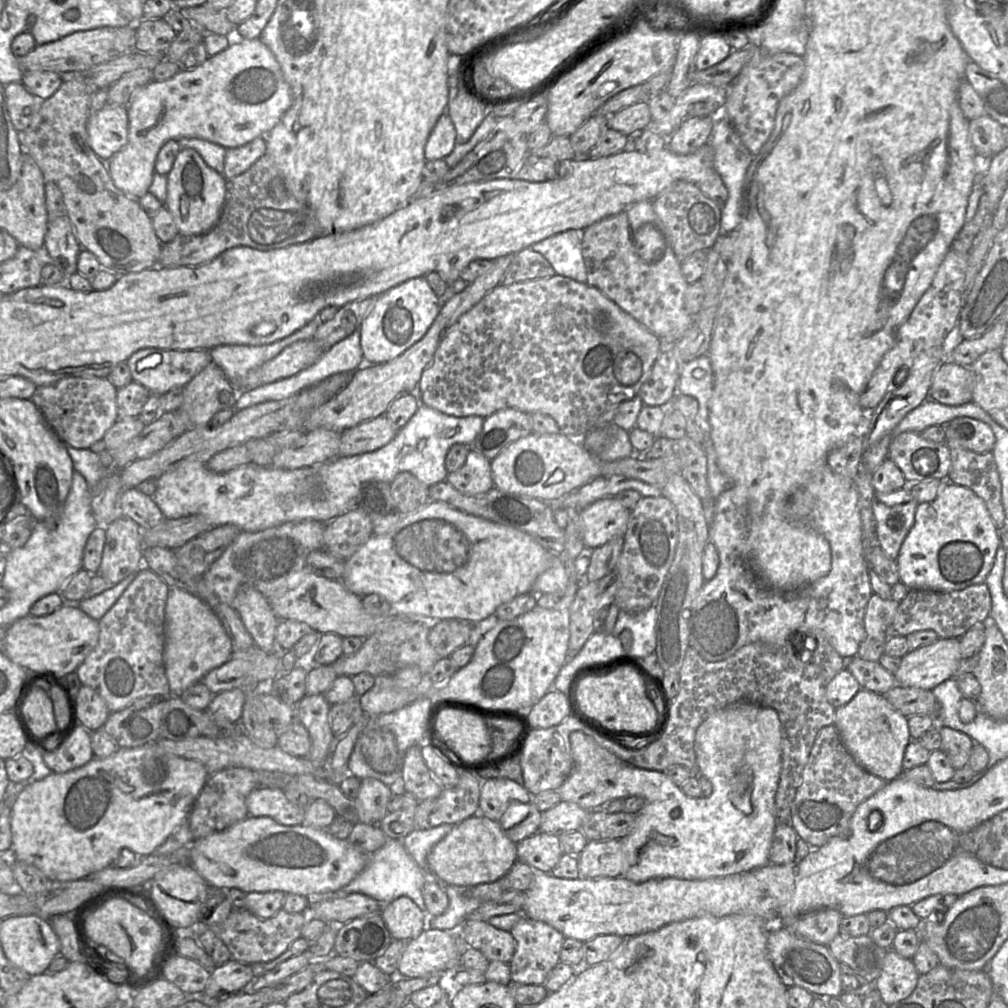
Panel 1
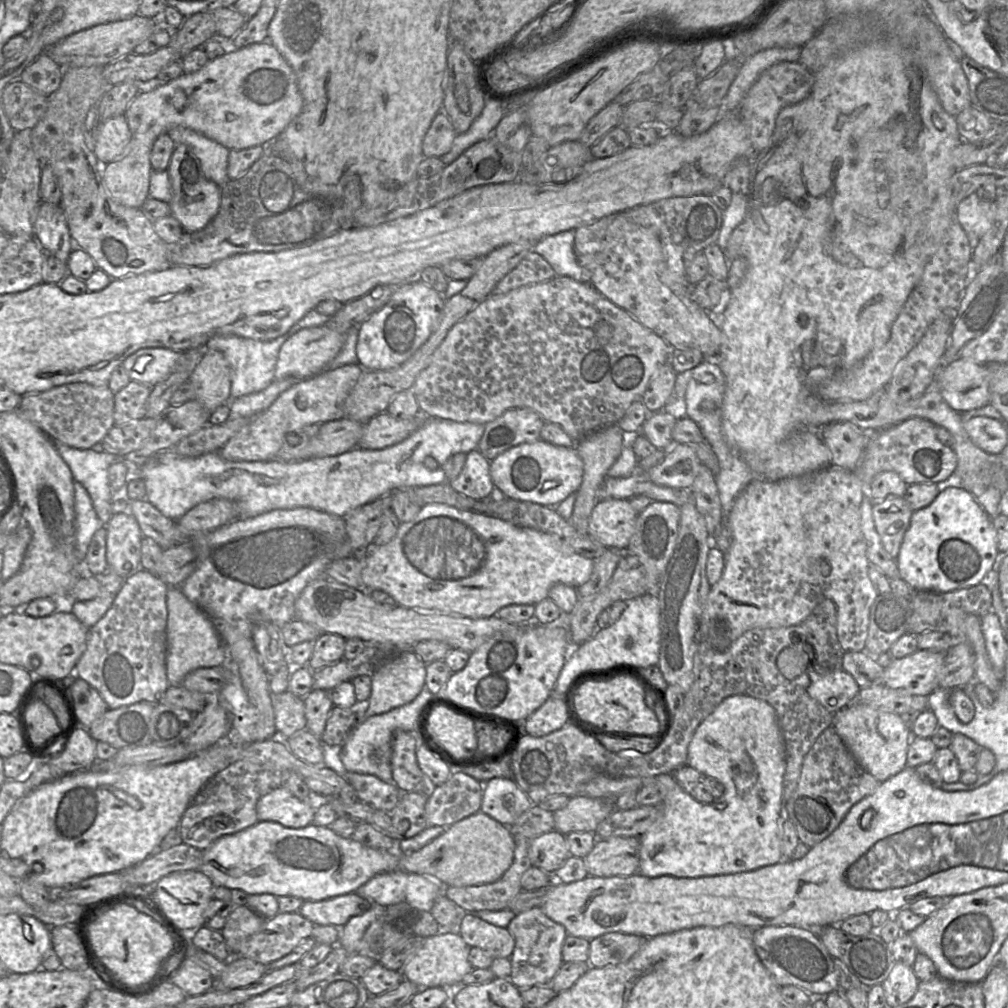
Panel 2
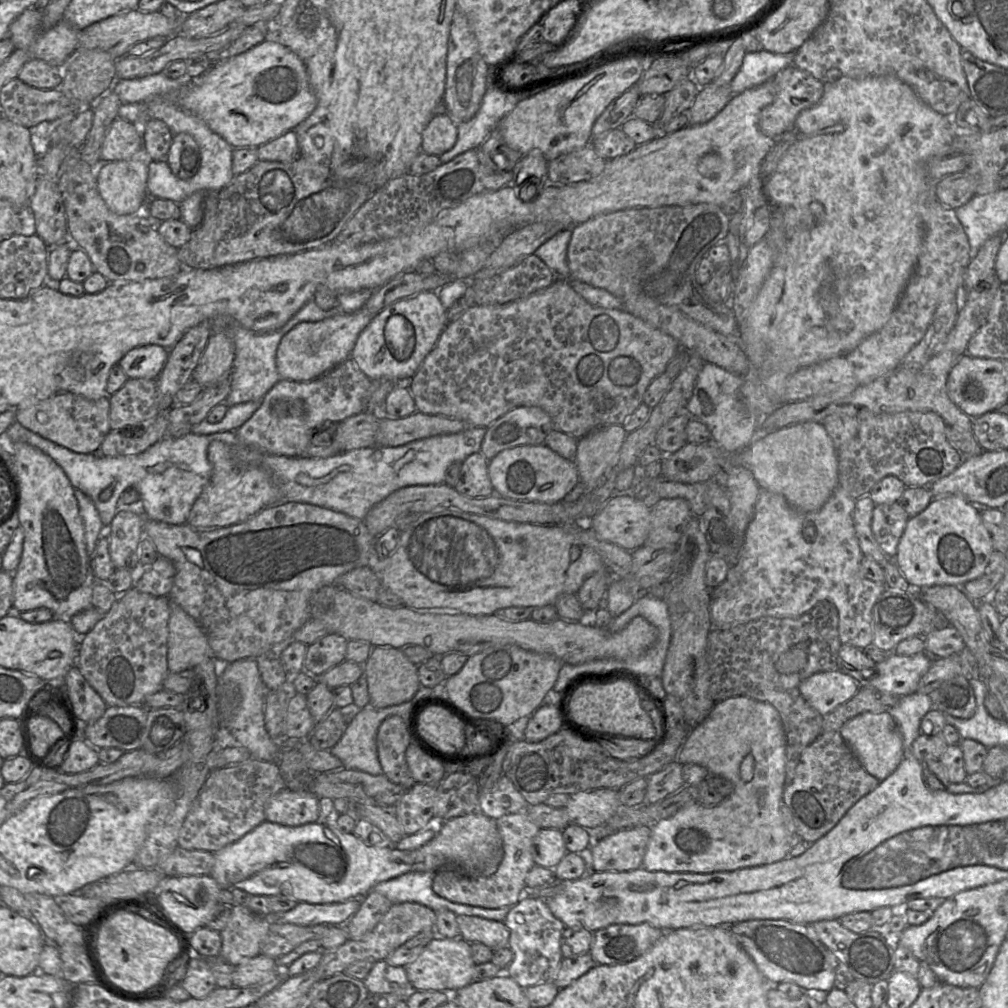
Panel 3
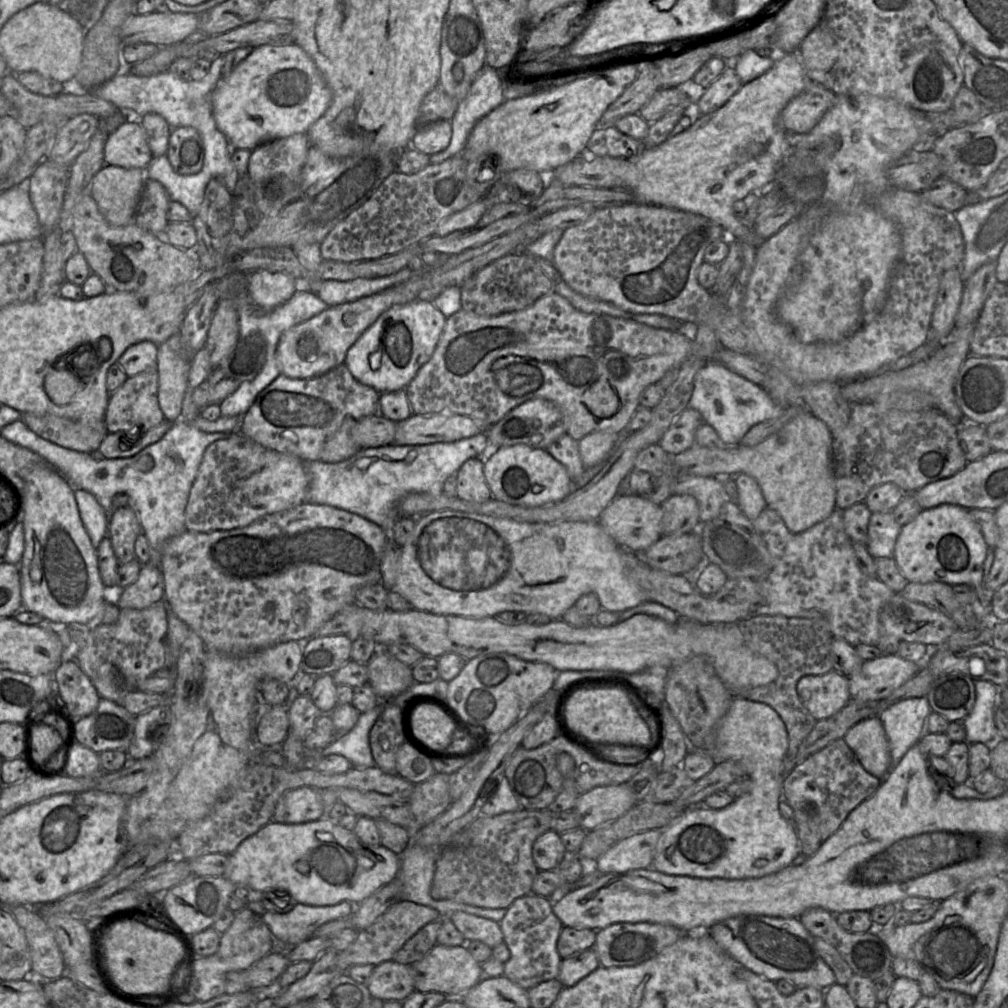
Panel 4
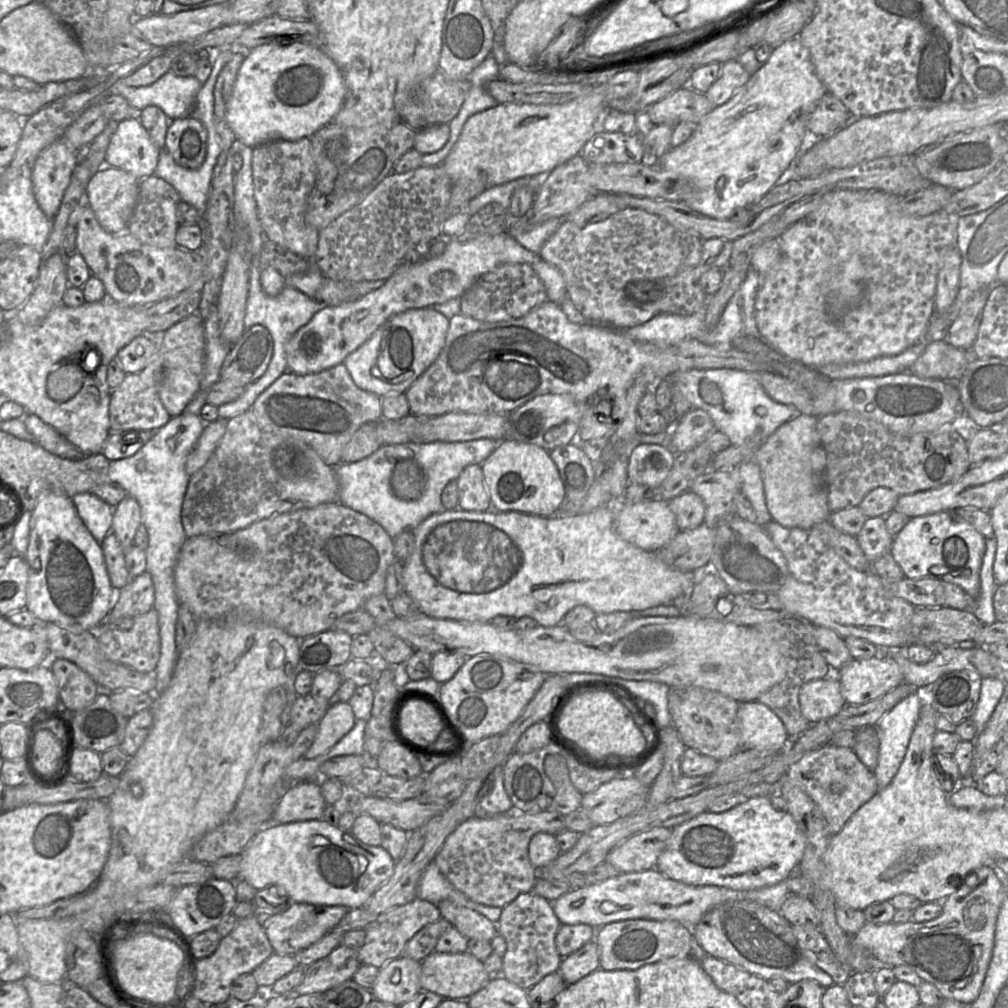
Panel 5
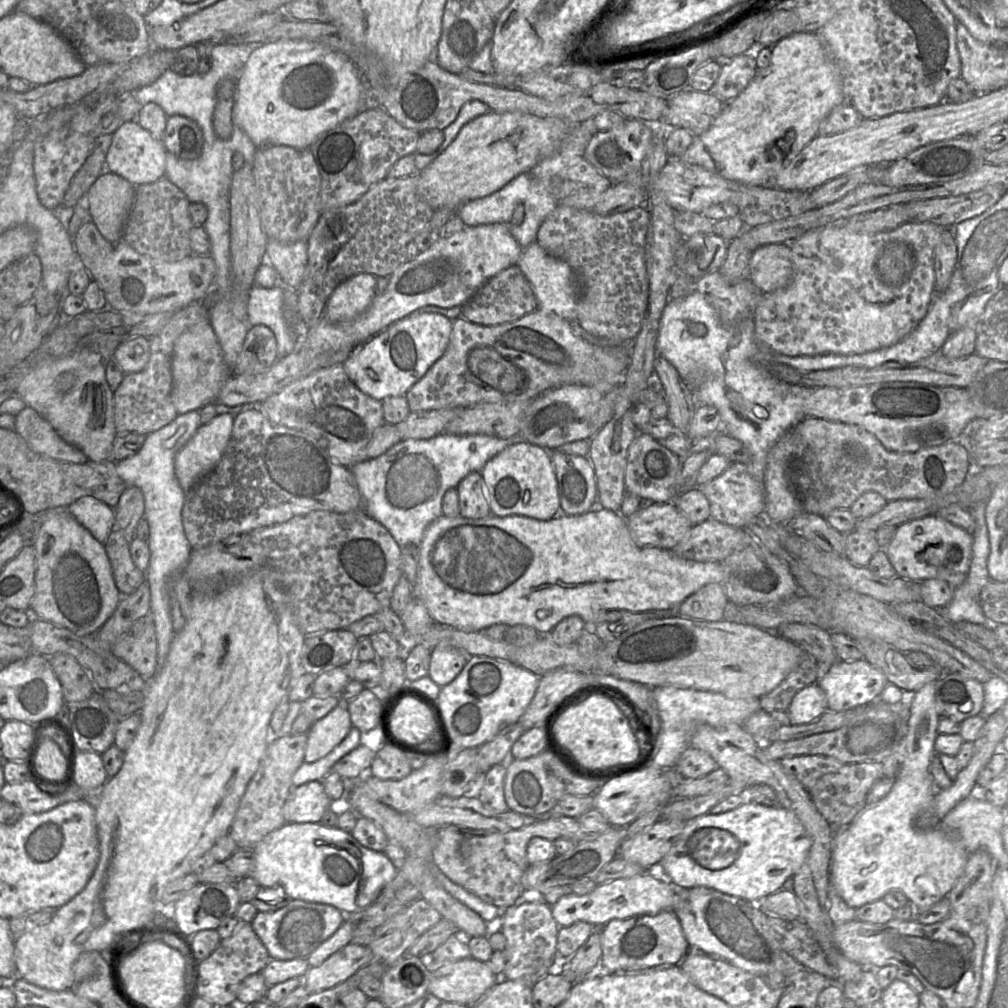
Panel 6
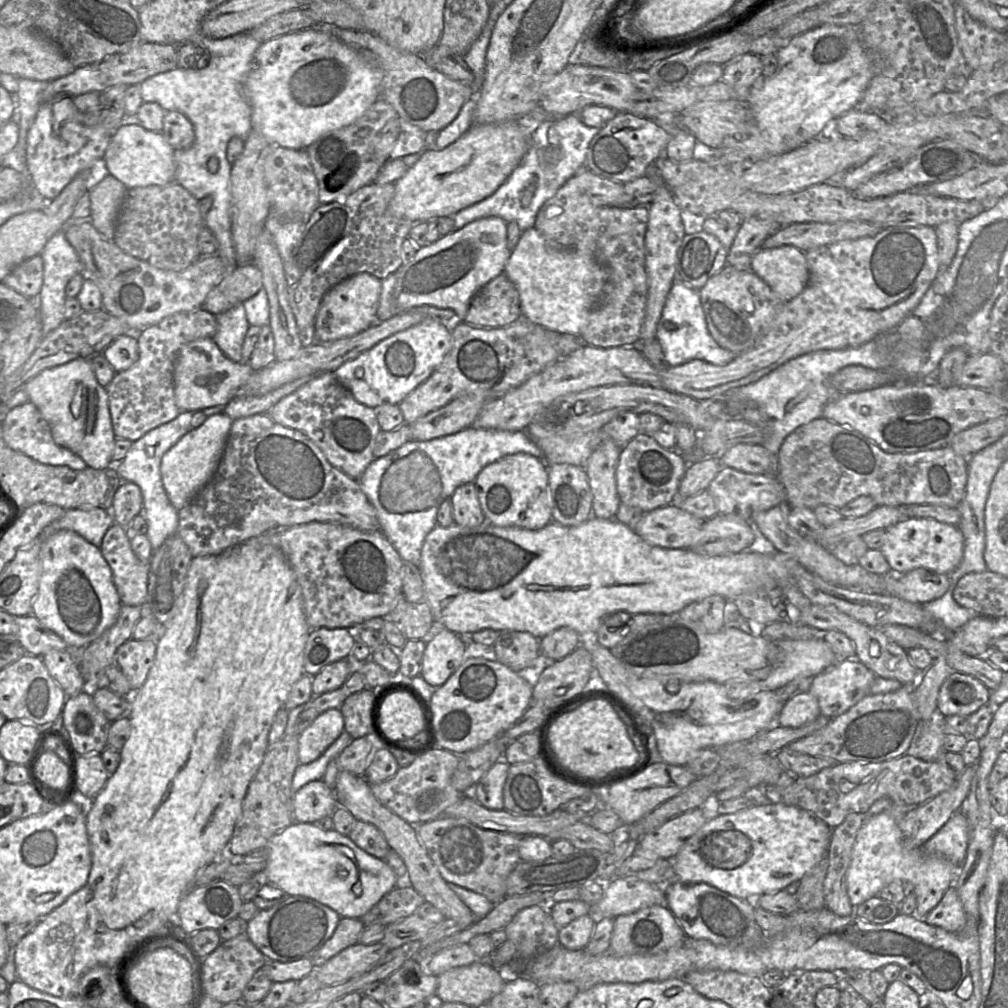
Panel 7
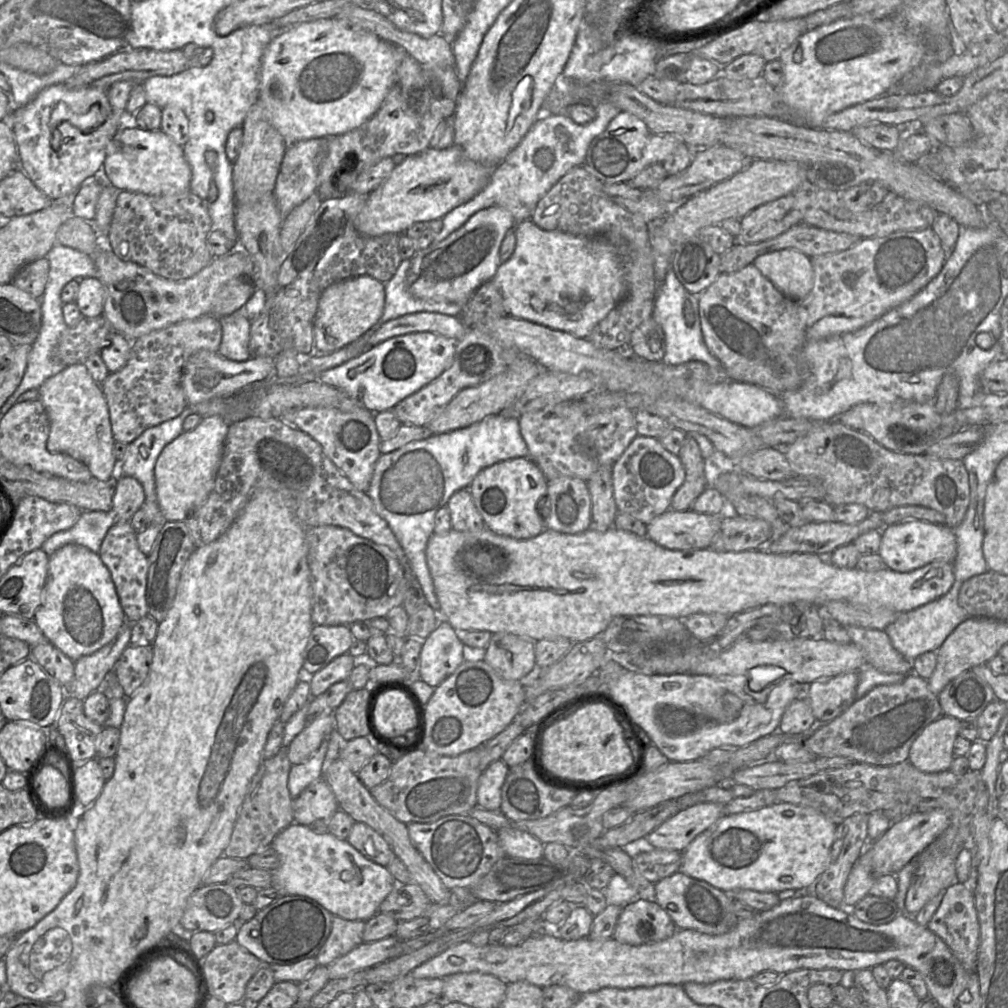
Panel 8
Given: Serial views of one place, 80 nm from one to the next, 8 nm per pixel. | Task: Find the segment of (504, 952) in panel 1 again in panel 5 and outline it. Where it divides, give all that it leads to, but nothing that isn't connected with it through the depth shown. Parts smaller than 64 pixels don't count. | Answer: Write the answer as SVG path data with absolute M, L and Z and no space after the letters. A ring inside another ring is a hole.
M441 900L437 904L437 908L441 917L468 940L477 939L491 942L498 934L497 924L474 910L449 900Z

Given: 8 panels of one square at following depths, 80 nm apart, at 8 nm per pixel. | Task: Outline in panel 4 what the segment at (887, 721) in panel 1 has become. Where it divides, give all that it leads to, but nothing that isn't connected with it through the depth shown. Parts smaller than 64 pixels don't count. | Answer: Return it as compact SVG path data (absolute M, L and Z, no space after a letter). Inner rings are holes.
M878 715L859 721L843 737L866 771L884 779L891 770L888 739Z

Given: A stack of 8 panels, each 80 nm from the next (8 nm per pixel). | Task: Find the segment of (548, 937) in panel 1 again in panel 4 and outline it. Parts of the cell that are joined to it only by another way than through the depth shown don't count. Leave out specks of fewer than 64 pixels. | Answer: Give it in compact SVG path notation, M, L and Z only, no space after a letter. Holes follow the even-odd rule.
M529 893L517 898L499 922L503 942L508 946L510 958L504 963L503 975L525 990L539 983L556 979L562 958L557 951L557 940L563 928L553 913L550 899Z

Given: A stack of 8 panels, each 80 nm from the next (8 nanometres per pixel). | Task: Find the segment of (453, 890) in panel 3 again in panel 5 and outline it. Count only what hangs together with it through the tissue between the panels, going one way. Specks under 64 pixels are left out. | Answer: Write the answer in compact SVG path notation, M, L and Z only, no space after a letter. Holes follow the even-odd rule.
M547 810L540 813L513 812L487 817L472 817L460 824L445 840L434 857L434 863L442 875L454 888L462 892L473 902L503 908L519 895L533 890L537 879L537 869L532 865L529 855L529 843L537 833L557 835L566 830L563 815Z

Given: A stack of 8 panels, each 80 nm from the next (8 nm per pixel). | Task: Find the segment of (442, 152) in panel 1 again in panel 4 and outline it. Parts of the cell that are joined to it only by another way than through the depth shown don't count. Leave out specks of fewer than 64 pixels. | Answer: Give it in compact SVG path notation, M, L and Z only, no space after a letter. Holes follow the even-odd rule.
M439 120L418 127L412 139L411 147L430 156L446 149L450 144L451 137L451 121Z

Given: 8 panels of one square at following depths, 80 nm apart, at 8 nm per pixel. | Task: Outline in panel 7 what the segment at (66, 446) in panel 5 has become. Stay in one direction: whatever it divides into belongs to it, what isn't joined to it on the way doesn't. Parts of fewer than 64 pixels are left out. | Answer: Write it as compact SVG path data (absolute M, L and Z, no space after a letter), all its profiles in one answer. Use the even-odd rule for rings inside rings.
M31 402L11 409L2 422L2 431L3 439L9 448L21 452L42 464L67 466L73 470L83 470L87 467L81 457L54 442L49 424Z

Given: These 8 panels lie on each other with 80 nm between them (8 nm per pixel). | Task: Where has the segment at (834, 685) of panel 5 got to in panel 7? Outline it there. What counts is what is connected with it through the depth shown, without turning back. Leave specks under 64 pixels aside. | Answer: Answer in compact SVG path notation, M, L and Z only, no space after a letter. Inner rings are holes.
M804 688L785 702L777 717L777 724L782 727L799 728L814 721L820 715L816 696Z

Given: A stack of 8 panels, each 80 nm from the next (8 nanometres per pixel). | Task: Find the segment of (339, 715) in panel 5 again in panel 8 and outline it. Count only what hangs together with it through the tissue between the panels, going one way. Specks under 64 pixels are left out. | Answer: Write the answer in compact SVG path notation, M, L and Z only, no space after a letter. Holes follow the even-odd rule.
M332 712L321 715L306 726L287 747L292 765L308 760L334 729L335 719Z

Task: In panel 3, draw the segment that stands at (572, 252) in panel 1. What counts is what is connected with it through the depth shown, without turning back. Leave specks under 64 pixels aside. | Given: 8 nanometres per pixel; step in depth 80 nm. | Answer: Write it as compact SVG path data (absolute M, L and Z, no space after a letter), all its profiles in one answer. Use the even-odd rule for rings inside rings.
M571 228L563 229L543 243L534 252L534 254L554 273L557 273L561 279L570 278L570 270L567 262L567 249L571 236Z

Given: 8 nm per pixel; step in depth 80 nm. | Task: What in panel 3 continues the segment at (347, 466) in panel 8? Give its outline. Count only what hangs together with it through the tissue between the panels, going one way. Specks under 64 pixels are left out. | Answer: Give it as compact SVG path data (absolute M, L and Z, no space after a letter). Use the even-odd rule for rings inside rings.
M351 358L308 382L279 379L262 397L254 414L236 430L236 435L242 443L270 454L301 457L316 429L326 423L340 423L367 411L373 386L373 380Z

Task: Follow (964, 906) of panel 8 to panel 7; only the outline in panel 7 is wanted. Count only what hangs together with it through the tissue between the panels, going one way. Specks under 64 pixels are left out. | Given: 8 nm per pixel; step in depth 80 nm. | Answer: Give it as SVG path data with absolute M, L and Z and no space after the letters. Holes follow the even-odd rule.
M955 886L945 892L939 904L923 920L949 932L960 932L966 924L966 914Z

